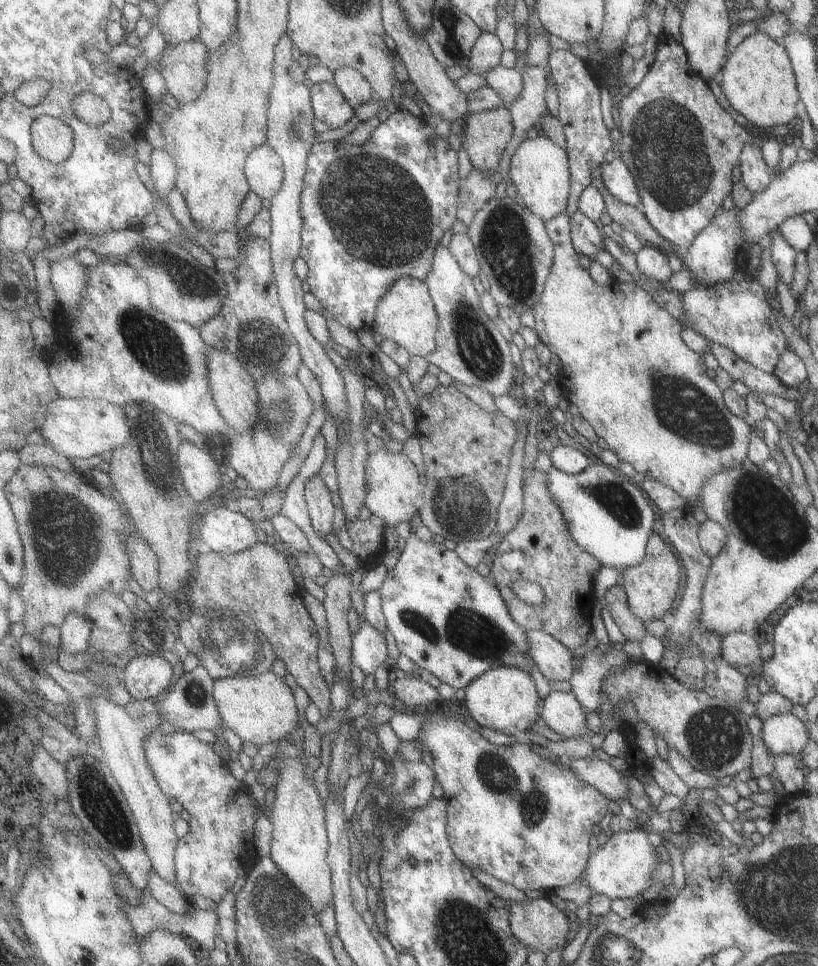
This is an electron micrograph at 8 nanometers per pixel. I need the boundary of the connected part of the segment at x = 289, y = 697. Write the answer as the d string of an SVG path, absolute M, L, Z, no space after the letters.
M274 671L262 675L217 677L214 698L220 708L224 727L236 732L245 742L258 746L282 740L300 725L300 708L292 686Z

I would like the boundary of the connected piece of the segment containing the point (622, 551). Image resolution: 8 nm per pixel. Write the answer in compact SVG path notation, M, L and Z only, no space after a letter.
M600 462L578 474L564 474L552 467L546 476L546 486L566 520L570 536L600 564L614 566L621 572L642 562L656 514L644 492L619 469Z

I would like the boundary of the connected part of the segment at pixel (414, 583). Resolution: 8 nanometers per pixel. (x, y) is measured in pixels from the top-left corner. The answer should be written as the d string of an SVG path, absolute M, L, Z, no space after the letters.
M414 533L407 540L407 547L401 554L396 567L389 570L389 575L379 590L383 597L383 609L385 610L386 622L388 624L387 628L394 634L401 654L418 664L421 670L430 671L442 683L447 683L456 689L469 688L470 684L473 684L474 680L478 679L478 676L485 675L487 671L490 671L490 668L500 666L500 664L513 665L514 668L522 668L530 671L528 660L530 658L532 659L532 657L529 654L529 640L526 637L525 630L510 617L508 608L506 608L506 602L502 600L502 596L500 596L497 585L494 584L492 578L481 576L478 572L476 568L472 568L472 566L462 560L457 550L450 550L443 543L438 544L438 542L434 541L420 540Z

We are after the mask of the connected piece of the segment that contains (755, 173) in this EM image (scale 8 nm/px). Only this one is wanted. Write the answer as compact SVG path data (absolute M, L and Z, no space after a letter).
M754 142L747 143L740 154L740 170L742 183L752 192L758 194L773 180L770 168L766 165L762 155L762 148Z

